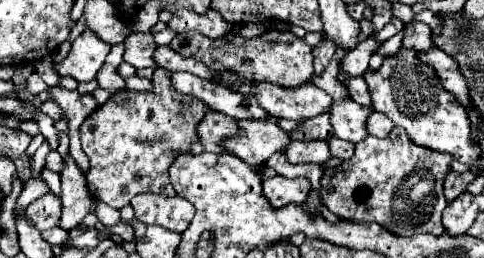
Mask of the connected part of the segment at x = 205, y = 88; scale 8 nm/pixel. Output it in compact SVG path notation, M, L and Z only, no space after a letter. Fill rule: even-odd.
M173 73L173 85L181 93L195 95L197 99L203 99L211 109L225 111L229 117L237 119L265 119L271 117L255 97L247 97L241 93L235 93L219 83L211 83L205 79L199 79L191 73Z

